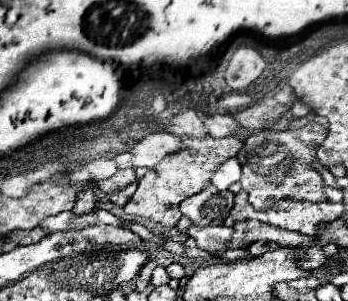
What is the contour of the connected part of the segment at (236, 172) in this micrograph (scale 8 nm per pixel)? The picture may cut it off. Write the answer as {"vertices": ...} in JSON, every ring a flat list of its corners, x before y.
{"vertices":[[236,157,228,159,226,163,222,163,222,167,214,173,212,177,212,185,216,189,228,189,232,183,236,183,240,179,240,163]]}

